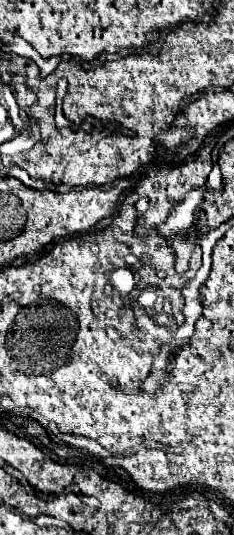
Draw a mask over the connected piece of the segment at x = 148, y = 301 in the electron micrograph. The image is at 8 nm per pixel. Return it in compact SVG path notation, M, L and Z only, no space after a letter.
M145 289L140 292L138 299L136 301L138 302L140 309L147 309L152 308L155 304L157 298L156 291L152 289Z

